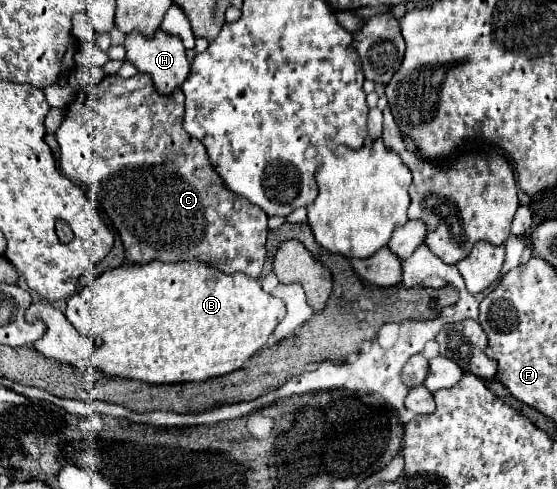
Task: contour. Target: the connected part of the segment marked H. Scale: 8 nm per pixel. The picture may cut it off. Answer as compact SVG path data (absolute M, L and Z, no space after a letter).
M163 31L155 33L155 37L151 41L147 41L145 37L139 37L139 33L129 33L125 37L125 51L127 51L127 61L133 63L141 73L147 73L153 79L153 85L161 95L167 95L167 93L173 93L175 89L179 89L191 73L191 65L185 57L185 47L183 47L181 39L167 35Z

